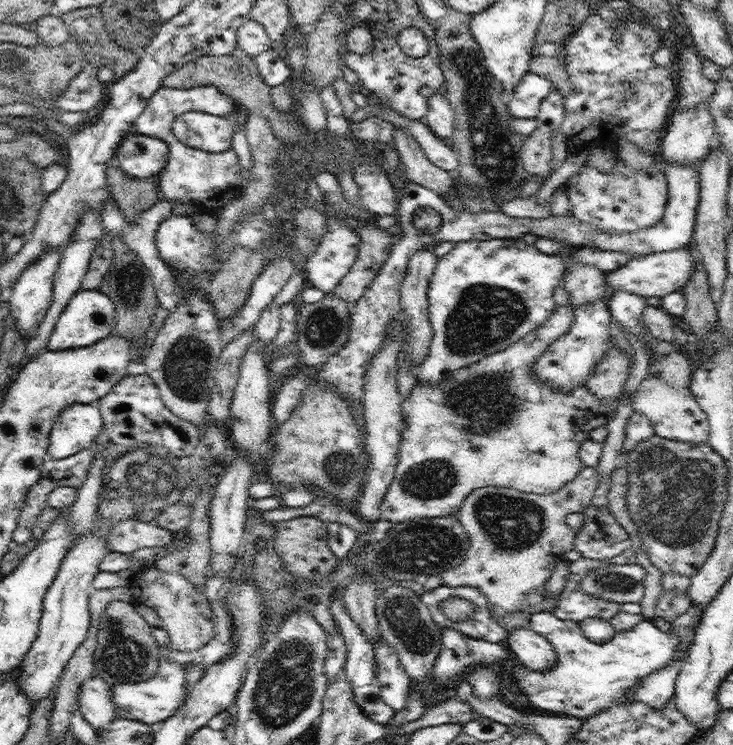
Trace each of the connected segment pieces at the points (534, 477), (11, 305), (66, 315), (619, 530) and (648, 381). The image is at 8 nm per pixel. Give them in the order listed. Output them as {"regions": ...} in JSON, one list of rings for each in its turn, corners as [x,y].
{"regions":[[[[566,239],[555,241],[560,244],[560,251],[555,255],[564,258],[564,262],[568,264],[561,287],[568,292],[570,303],[556,304],[554,313],[538,328],[504,350],[486,356],[478,363],[468,364],[456,372],[450,372],[448,376],[444,376],[440,384],[434,386],[416,384],[412,394],[403,399],[401,409],[404,428],[399,446],[399,459],[395,479],[388,487],[380,507],[381,520],[399,523],[412,519],[456,515],[464,498],[476,488],[504,487],[543,495],[560,490],[564,484],[578,476],[583,467],[578,455],[580,446],[585,440],[590,439],[590,432],[594,428],[606,426],[615,416],[619,398],[606,404],[598,400],[592,392],[588,392],[587,384],[576,386],[572,392],[556,390],[538,380],[530,369],[536,358],[546,351],[548,345],[552,345],[558,337],[570,331],[575,309],[580,304],[592,304],[606,297],[609,289],[605,284],[604,272],[574,257],[576,250],[582,246],[568,243]]],[[[50,247],[46,251],[42,251],[42,255],[38,255],[38,259],[18,276],[12,288],[12,295],[7,303],[8,312],[16,319],[16,325],[20,329],[20,335],[30,339],[32,335],[36,334],[38,325],[42,323],[44,314],[48,311],[48,307],[52,305],[53,299],[53,279],[58,270],[58,264],[62,260],[62,248]]],[[[80,289],[60,313],[48,338],[48,348],[50,351],[62,351],[92,346],[112,334],[116,321],[115,306],[108,295],[96,289]]],[[[590,503],[582,513],[584,525],[580,527],[580,531],[576,531],[574,537],[574,550],[582,554],[582,557],[593,558],[608,561],[618,556],[622,551],[631,548],[631,540],[628,533],[612,515],[609,505],[604,507],[595,506]]],[[[678,349],[667,355],[658,354],[658,358],[648,366],[648,376],[630,396],[630,401],[634,412],[640,412],[650,420],[654,434],[665,439],[698,445],[708,442],[709,421],[689,389],[692,374],[687,353]]]]}

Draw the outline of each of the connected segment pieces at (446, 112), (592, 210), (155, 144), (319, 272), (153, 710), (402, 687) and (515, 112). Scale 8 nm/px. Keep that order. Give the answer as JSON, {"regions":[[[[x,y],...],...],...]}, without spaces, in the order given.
{"regions":[[[[436,92],[430,96],[424,122],[438,138],[444,139],[446,142],[452,140],[455,134],[454,110],[448,100],[448,95]]],[[[617,157],[607,172],[585,164],[578,174],[569,178],[564,189],[571,216],[576,221],[612,236],[638,232],[660,223],[668,201],[667,179],[660,167],[656,165],[648,171],[633,170]]],[[[127,134],[115,159],[131,178],[146,180],[158,176],[169,162],[168,144],[154,136]]],[[[324,213],[324,215],[329,218],[328,230],[324,232],[316,252],[303,261],[301,268],[305,272],[305,280],[309,286],[324,293],[332,293],[340,280],[351,271],[352,264],[356,262],[361,248],[361,238],[351,228],[348,228],[344,221],[332,214]]],[[[159,658],[157,674],[144,682],[135,681],[133,684],[118,684],[112,686],[113,699],[118,707],[118,717],[144,722],[157,727],[166,718],[176,713],[178,708],[186,702],[189,691],[186,689],[187,681],[184,668],[170,658]]],[[[382,638],[374,645],[374,650],[381,698],[398,712],[408,703],[412,694],[411,679],[398,661],[396,652]]],[[[528,71],[528,73],[524,75],[524,78],[518,81],[518,85],[514,87],[514,91],[508,93],[508,96],[505,98],[509,113],[513,118],[538,118],[540,103],[542,103],[542,99],[548,95],[548,92],[552,91],[552,87],[554,86],[550,80],[546,80],[544,76],[539,76]]]]}

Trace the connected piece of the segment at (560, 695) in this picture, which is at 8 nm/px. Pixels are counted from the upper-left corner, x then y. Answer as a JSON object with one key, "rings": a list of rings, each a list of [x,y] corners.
{"rings":[[[536,612],[529,617],[530,629],[544,636],[549,641],[557,655],[557,662],[551,670],[536,671],[527,668],[522,663],[517,663],[510,672],[518,688],[536,708],[548,711],[550,714],[562,714],[578,717],[585,720],[602,710],[617,704],[631,704],[629,696],[638,682],[648,674],[663,668],[670,660],[675,660],[673,655],[677,652],[678,637],[673,634],[673,628],[668,634],[661,632],[651,620],[644,620],[627,632],[617,632],[610,640],[603,644],[595,644],[581,632],[578,623],[572,620],[559,620],[552,612]]]}

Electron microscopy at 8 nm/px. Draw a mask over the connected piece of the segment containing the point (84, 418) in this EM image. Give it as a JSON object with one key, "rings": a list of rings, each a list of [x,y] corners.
{"rings":[[[90,403],[64,407],[50,431],[48,457],[60,460],[88,448],[103,434],[103,426],[99,409]]]}

